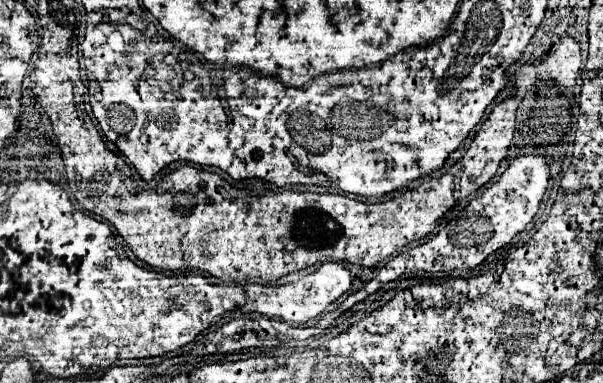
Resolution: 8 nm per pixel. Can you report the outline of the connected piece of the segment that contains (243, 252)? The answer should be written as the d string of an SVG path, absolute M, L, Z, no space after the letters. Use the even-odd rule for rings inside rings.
M565 36L565 38L559 42L557 50L555 50L553 54L549 54L549 58L547 58L543 64L539 64L539 66L528 64L522 65L516 71L515 84L517 84L517 94L515 94L515 96L511 96L511 98L507 98L507 100L503 100L503 102L499 102L499 104L495 104L495 108L493 108L493 112L489 114L489 118L481 124L481 128L479 128L479 132L477 132L477 136L475 136L475 140L473 140L471 148L467 150L465 158L461 158L455 166L451 166L447 174L443 174L443 176L439 176L439 178L429 178L429 180L425 180L423 184L419 184L419 188L415 188L415 190L407 190L407 192L399 194L397 198L387 200L387 202L383 202L383 204L365 204L365 202L357 202L357 200L351 200L351 198L349 198L349 196L345 196L345 194L311 194L311 192L293 192L293 190L283 190L283 192L279 192L279 194L271 194L271 192L269 192L269 194L261 196L261 200L259 200L257 196L249 194L247 190L239 190L239 188L231 186L231 184L229 184L229 182L225 182L221 176L217 176L217 174L213 174L213 172L203 172L203 170L197 170L197 168L193 168L193 166L181 166L181 168L173 170L169 176L161 178L161 192L155 192L155 190L145 190L145 186L137 184L137 186L133 188L133 194L129 196L129 204L125 204L125 192L131 192L131 190L129 190L129 182L133 180L133 178L129 178L131 170L129 170L129 166L125 164L125 160L123 160L121 156L115 156L111 150L107 150L107 146L103 144L103 140L101 140L101 136L99 136L97 128L93 126L93 120L91 120L91 116L89 116L89 110L87 110L87 104L85 104L83 94L77 94L77 92L75 92L75 90L77 90L77 86L79 86L79 82L81 82L81 78L79 78L79 62L77 62L77 58L79 58L79 54L33 54L31 64L29 64L29 74L27 74L27 86L29 86L29 90L31 90L29 94L31 94L33 98L37 98L39 106L41 106L41 108L43 108L43 112L45 112L45 116L51 120L51 128L53 128L53 134L55 134L55 138L57 138L57 146L59 146L59 152L61 152L63 164L65 164L65 172L67 172L67 182L69 182L71 194L75 196L75 200L79 202L79 206L81 206L81 208L85 208L85 210L89 210L89 212L93 212L93 214L103 216L105 220L109 220L109 224L117 230L117 234L125 240L125 244L133 250L133 254L135 254L141 262L145 262L145 264L153 266L153 268L159 268L159 270L171 270L171 272L177 272L177 270L193 270L193 268L195 268L195 270L209 272L209 276L213 276L213 278L217 278L217 280L221 280L221 282L243 282L243 280L249 280L249 278L261 278L263 282L275 282L275 280L279 280L279 278L283 278L283 276L287 276L287 274L299 272L299 270L303 270L303 268L307 268L307 266L313 266L313 264L325 264L325 262L359 264L359 266L375 266L375 264L379 264L381 260L387 260L389 256L393 256L395 252L399 252L401 248L405 248L407 244L411 244L411 242L415 242L415 240L425 238L427 234L431 234L431 232L433 232L433 230L441 224L443 216L445 216L445 214L447 214L447 212L449 212L449 210L451 210L457 202L463 202L469 194L473 194L475 190L479 190L481 186L485 186L485 184L487 184L487 182L489 182L489 180L497 174L497 168L499 168L501 160L507 156L507 148L509 148L511 138L513 138L513 128L515 128L515 110L517 110L519 102L525 98L527 91L532 87L543 84L545 86L559 86L559 88L575 88L575 84L577 84L577 76L579 76L579 70L581 70L581 50L579 50L579 44L577 44L577 40L573 40L571 36Z

